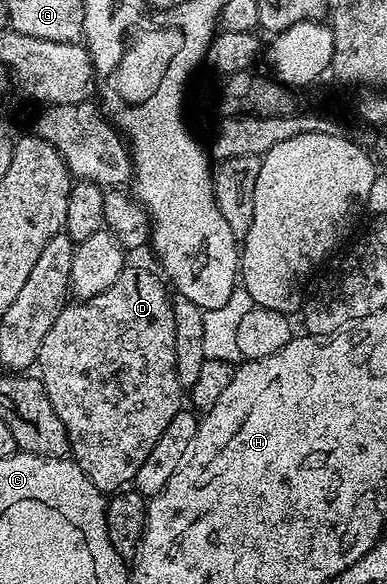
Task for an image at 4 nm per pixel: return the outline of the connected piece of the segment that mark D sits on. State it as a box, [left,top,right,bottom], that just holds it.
[37,267,181,494]

